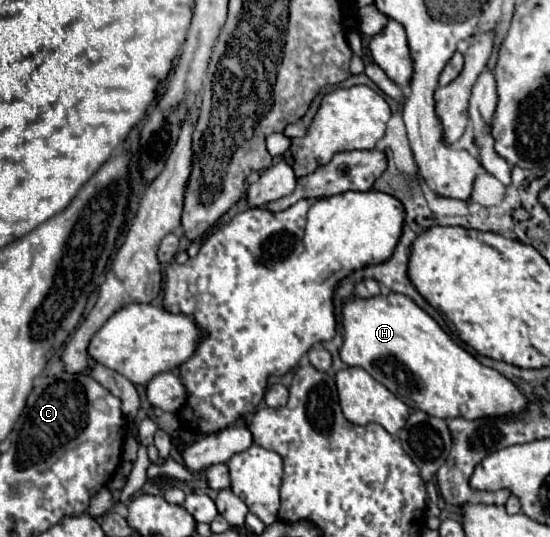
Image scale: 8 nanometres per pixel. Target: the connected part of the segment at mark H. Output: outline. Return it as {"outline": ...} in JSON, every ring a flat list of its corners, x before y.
{"outline":[[389,293,389,295,375,295,375,297,351,297,351,299,345,299,343,301,343,345,339,349,339,357,345,365,349,367,361,367,365,369,371,377,375,377,379,383,387,385,387,389,391,389,391,393,395,393,405,405,413,407,413,409,421,409,425,413,431,413,433,417,443,417,443,419,451,419,451,417,457,417,457,413,461,417,467,417,467,419,475,419,475,417,493,417,493,415,499,415,499,413,515,413,515,409,523,409,523,393,511,383,507,381,503,375,495,373,495,369,489,369,485,365,481,365,473,355,469,355,463,347,459,347,419,305,415,305,409,297,401,295,401,293]]}

